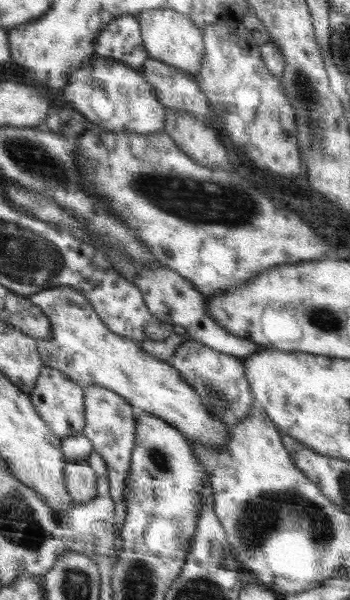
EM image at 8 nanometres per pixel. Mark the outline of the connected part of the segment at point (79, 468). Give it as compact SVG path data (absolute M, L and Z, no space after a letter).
M69 462L65 465L65 482L74 503L84 503L96 496L96 473L84 462Z

